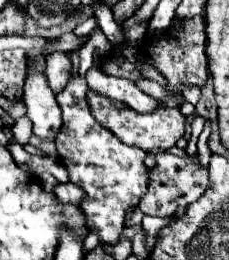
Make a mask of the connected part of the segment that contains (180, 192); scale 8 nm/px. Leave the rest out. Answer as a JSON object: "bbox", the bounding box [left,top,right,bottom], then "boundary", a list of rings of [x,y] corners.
{"bbox":[139,135,209,217],"boundary":[[[195,135],[189,137],[189,143],[185,147],[187,157],[175,157],[171,153],[157,153],[157,165],[155,169],[151,169],[151,181],[149,181],[149,189],[147,193],[139,199],[139,209],[143,209],[145,215],[151,217],[171,217],[171,213],[175,213],[179,207],[185,207],[193,201],[197,201],[209,187],[209,171],[205,165],[199,163],[197,157],[197,139]]]}

